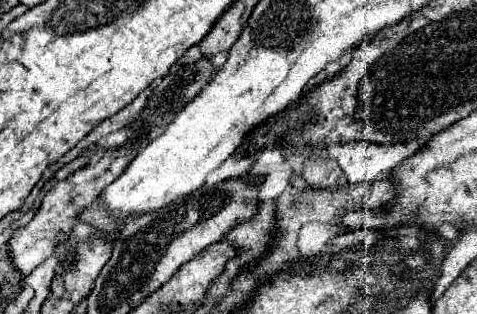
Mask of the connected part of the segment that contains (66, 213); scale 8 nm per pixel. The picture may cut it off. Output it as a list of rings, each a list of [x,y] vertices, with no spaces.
[[[130,144],[108,150],[102,160],[80,168],[78,172],[68,176],[64,182],[58,182],[52,190],[48,190],[34,218],[26,226],[16,228],[8,240],[8,254],[12,258],[14,270],[18,270],[26,278],[34,268],[38,268],[38,264],[50,258],[54,254],[54,246],[58,246],[58,242],[62,242],[62,238],[70,234],[70,226],[74,226],[74,222],[78,220],[76,214],[86,206],[94,206],[94,202],[98,202],[98,194],[122,174],[120,170],[126,168],[126,164],[134,156],[136,156],[136,150],[130,150]]]

